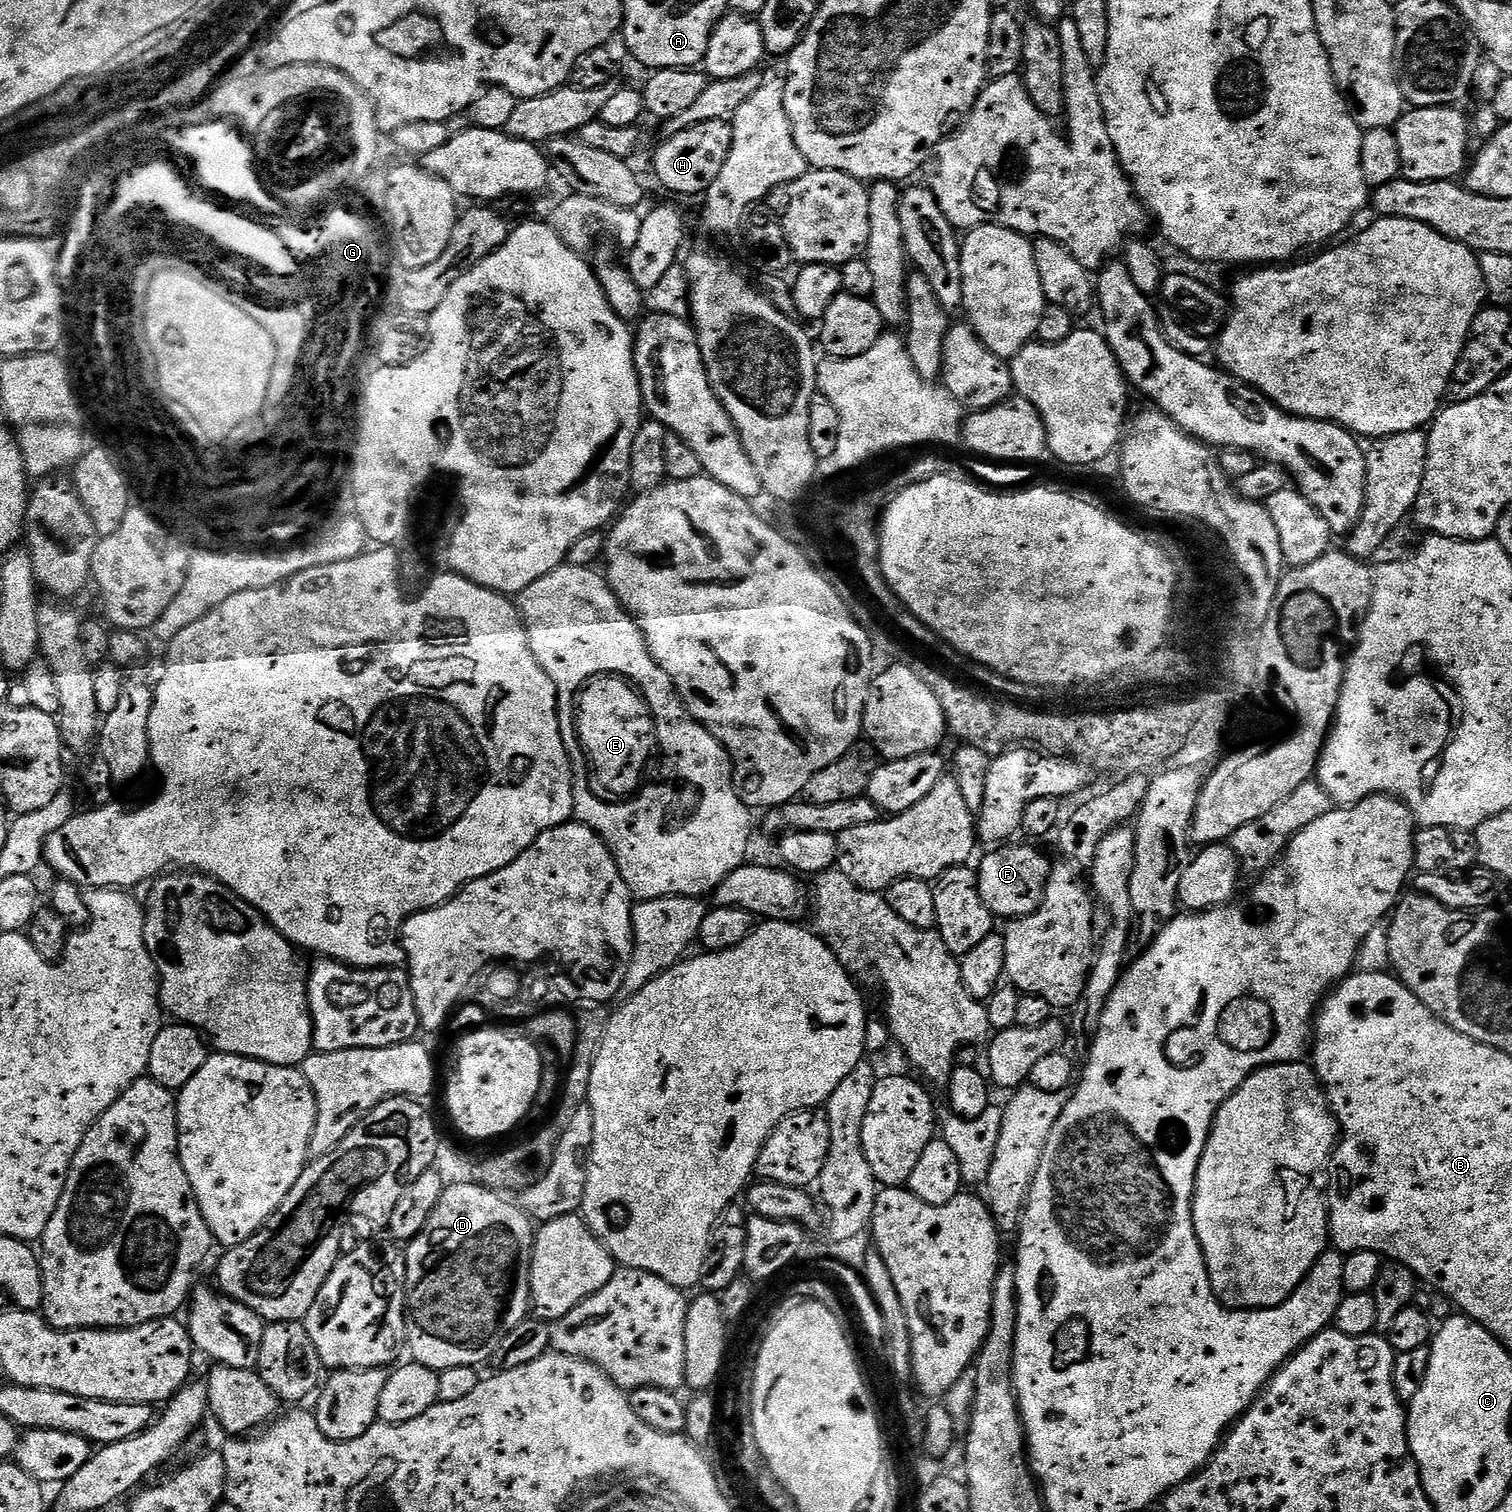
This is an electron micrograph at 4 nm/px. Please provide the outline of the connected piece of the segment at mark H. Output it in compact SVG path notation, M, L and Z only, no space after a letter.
M727 119L698 122L668 140L661 139L658 144L652 156L652 168L656 171L657 182L668 192L699 197L707 193L714 178L722 174L722 166L726 166L732 145L732 125Z

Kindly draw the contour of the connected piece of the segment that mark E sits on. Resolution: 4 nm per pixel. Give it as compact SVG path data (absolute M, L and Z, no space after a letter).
M596 674L591 677L581 687L578 693L578 703L576 706L576 729L578 730L578 738L580 739L580 747L584 749L585 756L588 757L588 762L591 771L594 773L595 783L601 784L608 792L613 792L613 797L616 798L628 798L633 795L641 787L642 782L640 782L640 775L644 772L644 767L648 764L648 759L652 756L652 748L654 752L654 745L657 743L656 739L656 722L652 718L652 712L648 709L648 701L644 699L643 695L635 687L631 688L633 685L629 683L625 677L619 674Z

